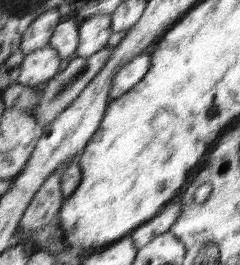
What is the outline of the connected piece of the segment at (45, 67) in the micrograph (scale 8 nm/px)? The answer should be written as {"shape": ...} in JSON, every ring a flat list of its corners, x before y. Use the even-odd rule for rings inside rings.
{"shape":[[50,46,27,54,24,56,21,73,16,82,25,86,40,87,61,71,60,60,57,49]]}

